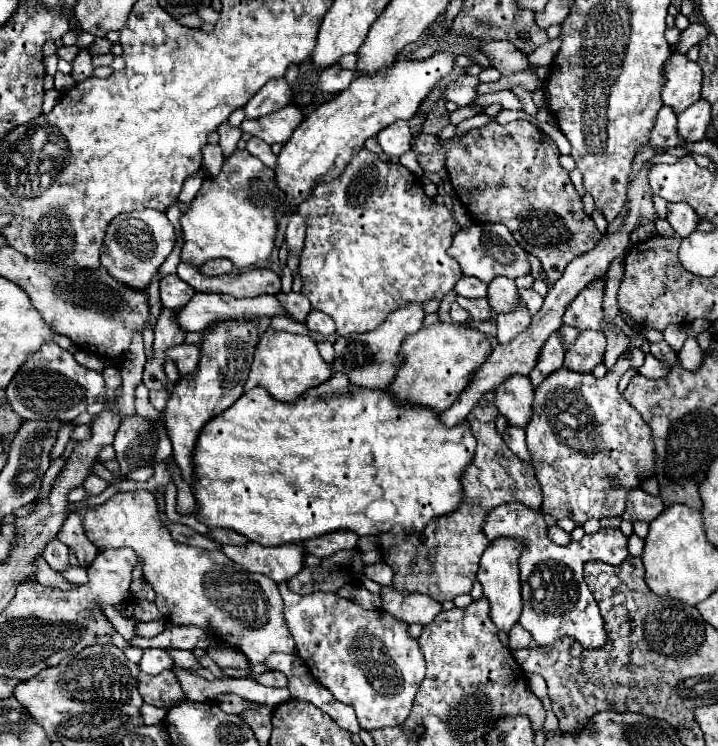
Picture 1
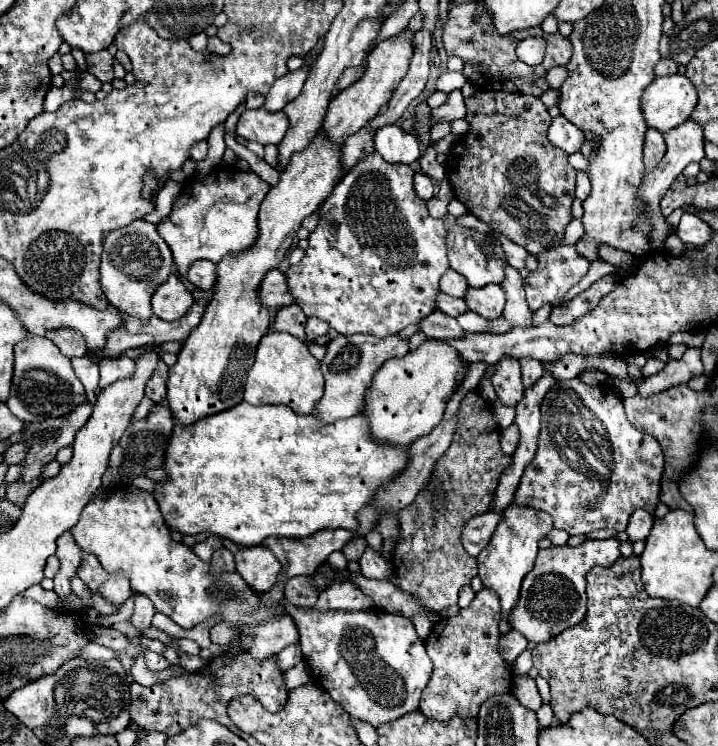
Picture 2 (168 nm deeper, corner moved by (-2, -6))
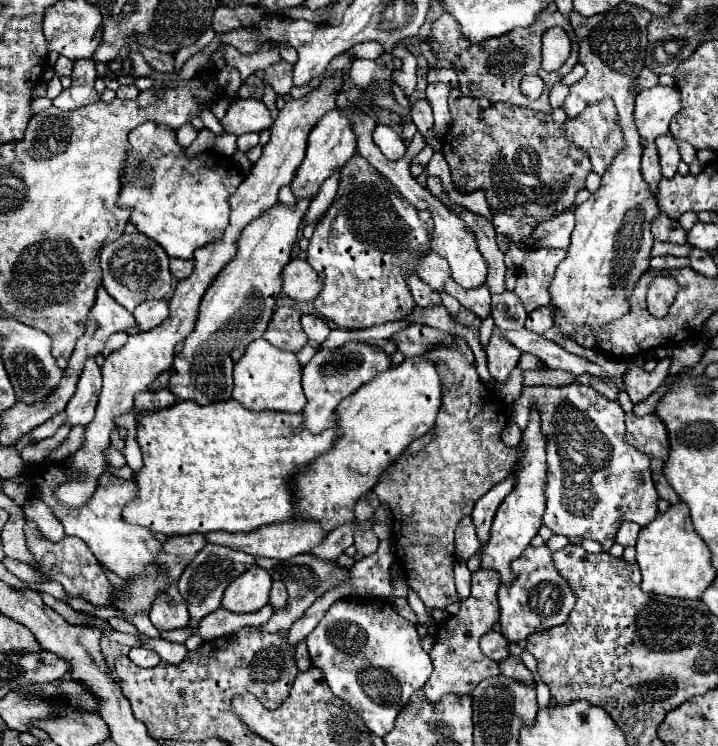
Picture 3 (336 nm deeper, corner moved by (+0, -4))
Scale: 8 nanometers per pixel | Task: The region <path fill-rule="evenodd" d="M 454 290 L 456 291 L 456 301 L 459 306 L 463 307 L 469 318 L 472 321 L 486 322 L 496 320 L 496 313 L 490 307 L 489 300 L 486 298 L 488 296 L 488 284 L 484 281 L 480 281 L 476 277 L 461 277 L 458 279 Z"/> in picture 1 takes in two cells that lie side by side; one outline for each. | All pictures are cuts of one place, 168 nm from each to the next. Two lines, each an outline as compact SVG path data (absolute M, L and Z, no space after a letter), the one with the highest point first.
M461 277L461 279L458 279L454 290L456 296L469 299L486 298L488 296L488 284L476 277Z
M456 296L459 306L463 307L472 321L486 322L496 320L496 313L490 307L487 298L469 299Z

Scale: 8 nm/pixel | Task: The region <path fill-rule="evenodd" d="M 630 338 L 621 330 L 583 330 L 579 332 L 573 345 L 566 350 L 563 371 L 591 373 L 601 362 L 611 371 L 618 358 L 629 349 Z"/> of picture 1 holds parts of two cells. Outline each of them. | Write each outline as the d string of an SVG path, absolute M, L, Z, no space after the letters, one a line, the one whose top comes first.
M610 329L605 330L607 338L606 351L602 363L608 371L611 371L617 364L618 358L624 355L624 351L629 349L630 338L621 330Z
M583 330L566 350L563 371L591 373L604 359L607 345L605 332Z

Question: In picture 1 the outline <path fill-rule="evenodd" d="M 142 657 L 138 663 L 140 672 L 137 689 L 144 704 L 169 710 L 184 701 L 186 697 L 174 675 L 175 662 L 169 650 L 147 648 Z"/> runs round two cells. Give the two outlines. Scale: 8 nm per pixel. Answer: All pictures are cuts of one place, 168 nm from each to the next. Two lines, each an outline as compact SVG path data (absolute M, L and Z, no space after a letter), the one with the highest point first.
M147 648L143 651L139 670L148 675L159 675L165 670L174 670L175 662L169 650L161 648Z
M165 670L159 675L139 672L137 689L144 704L166 707L167 710L186 699L174 670Z

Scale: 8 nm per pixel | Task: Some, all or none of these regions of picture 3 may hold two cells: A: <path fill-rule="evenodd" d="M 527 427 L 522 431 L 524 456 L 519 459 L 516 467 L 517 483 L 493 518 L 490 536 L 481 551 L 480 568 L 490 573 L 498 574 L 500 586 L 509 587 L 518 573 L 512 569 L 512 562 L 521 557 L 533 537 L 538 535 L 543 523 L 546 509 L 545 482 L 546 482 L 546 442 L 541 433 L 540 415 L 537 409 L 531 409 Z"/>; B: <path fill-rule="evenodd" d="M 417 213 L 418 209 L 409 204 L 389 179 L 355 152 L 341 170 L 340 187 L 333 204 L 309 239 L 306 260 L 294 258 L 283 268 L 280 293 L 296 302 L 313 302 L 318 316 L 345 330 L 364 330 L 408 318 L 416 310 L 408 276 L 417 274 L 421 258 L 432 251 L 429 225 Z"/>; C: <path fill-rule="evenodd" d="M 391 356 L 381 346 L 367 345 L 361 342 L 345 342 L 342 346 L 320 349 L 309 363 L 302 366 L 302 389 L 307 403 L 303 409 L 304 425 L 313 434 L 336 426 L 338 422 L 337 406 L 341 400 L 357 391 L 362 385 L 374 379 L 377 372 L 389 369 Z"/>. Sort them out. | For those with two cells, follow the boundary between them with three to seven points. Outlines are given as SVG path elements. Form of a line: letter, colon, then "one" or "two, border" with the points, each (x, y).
A: one
B: two, border (306, 260), (321, 275), (321, 287), (312, 299), (313, 301)
C: one

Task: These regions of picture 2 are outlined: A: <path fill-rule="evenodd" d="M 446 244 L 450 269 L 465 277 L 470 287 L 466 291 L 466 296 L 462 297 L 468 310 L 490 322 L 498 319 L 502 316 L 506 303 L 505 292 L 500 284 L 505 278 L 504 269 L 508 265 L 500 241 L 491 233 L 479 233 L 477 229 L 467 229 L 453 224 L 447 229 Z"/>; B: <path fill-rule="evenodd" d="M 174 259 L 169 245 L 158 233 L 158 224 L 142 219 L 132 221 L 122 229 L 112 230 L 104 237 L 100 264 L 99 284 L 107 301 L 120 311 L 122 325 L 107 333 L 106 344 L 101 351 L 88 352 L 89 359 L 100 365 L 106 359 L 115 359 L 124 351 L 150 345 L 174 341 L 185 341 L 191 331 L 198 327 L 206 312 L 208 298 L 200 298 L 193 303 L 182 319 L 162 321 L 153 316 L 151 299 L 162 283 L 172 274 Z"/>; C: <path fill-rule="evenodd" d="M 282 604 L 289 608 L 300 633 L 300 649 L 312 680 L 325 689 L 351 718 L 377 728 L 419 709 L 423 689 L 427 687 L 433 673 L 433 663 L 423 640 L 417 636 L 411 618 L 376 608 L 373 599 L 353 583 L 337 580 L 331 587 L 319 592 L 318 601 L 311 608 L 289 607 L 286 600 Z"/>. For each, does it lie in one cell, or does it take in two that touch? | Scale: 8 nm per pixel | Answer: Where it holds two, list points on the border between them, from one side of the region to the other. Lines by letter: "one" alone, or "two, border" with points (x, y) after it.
A: two, border (499, 284), (489, 283), (482, 287), (470, 288)
B: two, border (120, 312), (126, 312), (144, 319), (152, 316)
C: two, border (310, 608), (316, 610), (375, 608)

